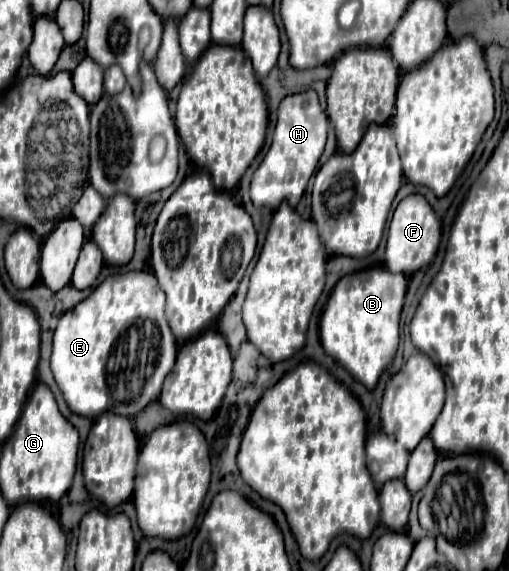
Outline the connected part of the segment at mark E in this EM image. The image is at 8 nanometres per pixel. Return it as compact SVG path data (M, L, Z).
M130 271L104 279L76 309L60 317L54 333L52 373L64 395L68 409L80 417L94 419L100 413L112 411L124 417L138 415L150 401L160 395L164 377L176 361L176 339L164 317L164 291L148 271Z

